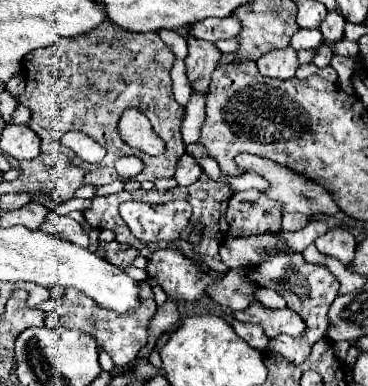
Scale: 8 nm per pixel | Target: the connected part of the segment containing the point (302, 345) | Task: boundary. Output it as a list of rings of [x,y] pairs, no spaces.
[[[296,252],[276,254],[272,260],[258,264],[252,270],[252,280],[262,288],[276,290],[286,300],[290,310],[304,316],[304,322],[308,324],[308,332],[304,336],[279,335],[274,340],[270,340],[266,346],[266,352],[276,352],[276,354],[282,354],[292,364],[302,364],[308,358],[310,348],[324,336],[324,332],[328,328],[328,308],[332,306],[332,300],[338,296],[338,286],[340,286],[338,280],[334,278],[334,274],[326,266],[308,264]]]

